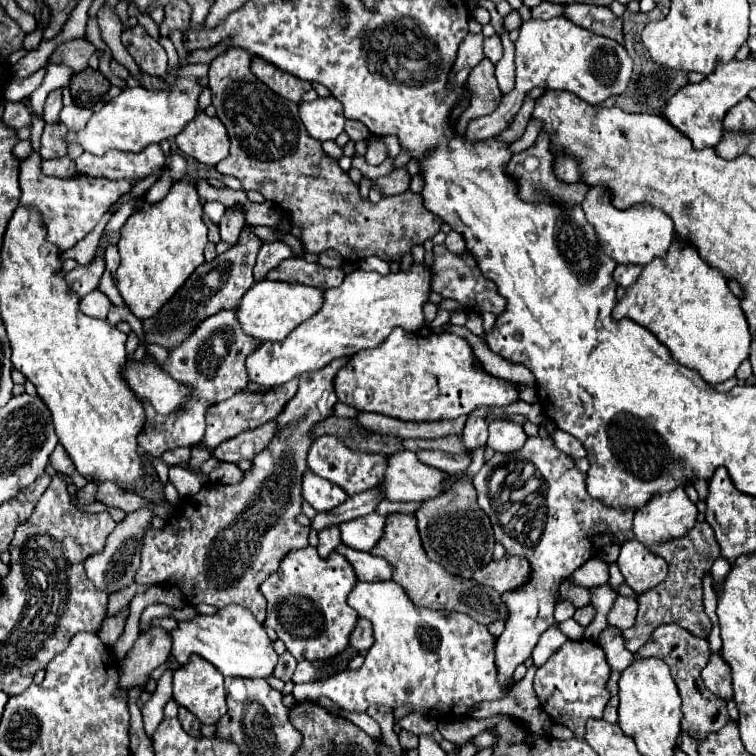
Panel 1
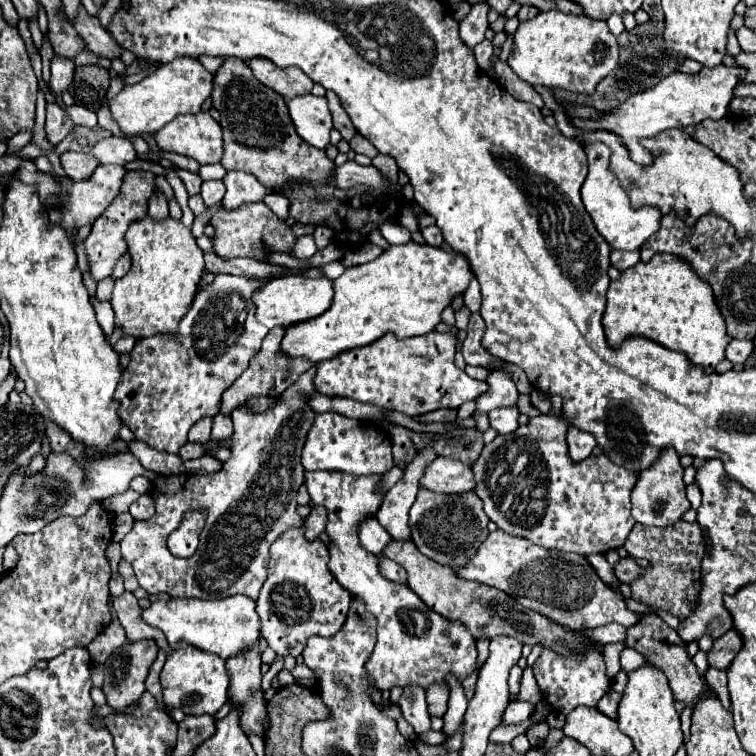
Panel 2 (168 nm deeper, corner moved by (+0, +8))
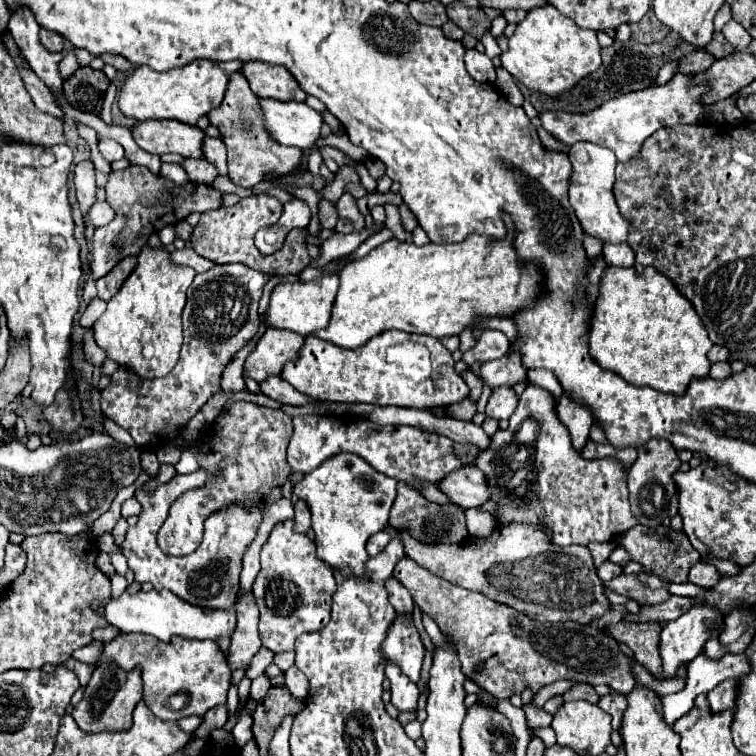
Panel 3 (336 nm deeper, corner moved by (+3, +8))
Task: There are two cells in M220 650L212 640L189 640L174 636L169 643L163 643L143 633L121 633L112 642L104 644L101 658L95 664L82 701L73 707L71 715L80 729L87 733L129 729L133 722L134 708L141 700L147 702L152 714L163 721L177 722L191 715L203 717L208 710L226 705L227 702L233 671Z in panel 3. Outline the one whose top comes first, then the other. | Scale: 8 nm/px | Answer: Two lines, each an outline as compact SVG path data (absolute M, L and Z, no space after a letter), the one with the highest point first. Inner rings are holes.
M121 633L112 642L104 644L98 663L113 660L127 671L140 667L143 700L152 714L163 721L177 722L191 715L203 717L208 710L226 705L233 671L220 650L212 640L189 640L174 636L169 643L163 643L143 633Z
M115 661L95 664L94 672L86 685L82 701L73 707L72 717L80 729L87 733L129 729L133 722L133 711L143 700L143 682L140 667L122 670Z

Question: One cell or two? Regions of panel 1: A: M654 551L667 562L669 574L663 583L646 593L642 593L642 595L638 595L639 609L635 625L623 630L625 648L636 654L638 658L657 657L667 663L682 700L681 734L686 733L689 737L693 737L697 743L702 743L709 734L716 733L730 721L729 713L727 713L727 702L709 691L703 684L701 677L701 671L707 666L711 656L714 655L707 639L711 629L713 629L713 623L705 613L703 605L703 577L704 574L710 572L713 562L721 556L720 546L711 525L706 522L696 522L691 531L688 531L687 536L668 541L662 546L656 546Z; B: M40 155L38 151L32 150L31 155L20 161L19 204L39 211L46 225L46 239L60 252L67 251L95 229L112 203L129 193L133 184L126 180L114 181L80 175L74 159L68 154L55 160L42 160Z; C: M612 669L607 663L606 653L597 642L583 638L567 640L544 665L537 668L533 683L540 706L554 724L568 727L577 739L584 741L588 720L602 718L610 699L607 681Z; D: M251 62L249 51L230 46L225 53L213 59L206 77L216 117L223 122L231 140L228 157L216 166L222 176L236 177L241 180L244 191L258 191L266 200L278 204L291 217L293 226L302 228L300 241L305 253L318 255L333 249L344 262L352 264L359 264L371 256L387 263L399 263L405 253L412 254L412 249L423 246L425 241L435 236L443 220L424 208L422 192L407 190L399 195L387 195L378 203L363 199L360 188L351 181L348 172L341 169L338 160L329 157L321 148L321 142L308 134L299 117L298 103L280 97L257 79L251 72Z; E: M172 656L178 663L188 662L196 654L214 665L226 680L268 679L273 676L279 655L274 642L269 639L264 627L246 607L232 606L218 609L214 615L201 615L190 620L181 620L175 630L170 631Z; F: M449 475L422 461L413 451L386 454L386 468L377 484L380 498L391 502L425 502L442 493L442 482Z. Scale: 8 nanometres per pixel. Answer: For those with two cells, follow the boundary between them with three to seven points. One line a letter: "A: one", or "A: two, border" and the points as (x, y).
A: two, border (706, 638), (697, 636), (678, 624), (663, 623), (654, 630), (636, 653)
B: two, border (42, 160), (40, 168), (47, 175), (69, 177), (77, 174)
C: one
D: one
E: one
F: one

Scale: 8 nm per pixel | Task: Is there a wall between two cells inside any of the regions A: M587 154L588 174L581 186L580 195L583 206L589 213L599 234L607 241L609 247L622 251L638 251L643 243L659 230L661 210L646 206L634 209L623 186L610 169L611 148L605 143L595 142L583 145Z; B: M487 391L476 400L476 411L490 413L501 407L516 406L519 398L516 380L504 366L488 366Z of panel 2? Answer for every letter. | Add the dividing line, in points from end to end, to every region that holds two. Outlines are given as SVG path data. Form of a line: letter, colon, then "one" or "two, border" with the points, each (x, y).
A: one
B: one

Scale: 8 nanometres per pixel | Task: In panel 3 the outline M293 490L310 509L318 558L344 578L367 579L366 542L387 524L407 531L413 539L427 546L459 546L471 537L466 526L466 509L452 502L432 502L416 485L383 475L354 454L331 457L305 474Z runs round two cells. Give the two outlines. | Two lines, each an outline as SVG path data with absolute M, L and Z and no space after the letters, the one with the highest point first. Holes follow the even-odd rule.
M339 454L322 463L315 470L305 474L303 479L294 487L294 495L307 503L312 515L312 529L316 534L314 539L317 556L321 562L327 563L333 572L344 576L344 578L367 579L366 542L368 539L385 525L389 524L389 513L397 497L397 479L388 477L376 471L364 459L354 454Z
M403 481L397 483L397 497L389 513L391 527L407 531L417 542L427 546L443 544L459 546L471 537L466 526L466 509L456 503L439 504L426 499L416 485Z

